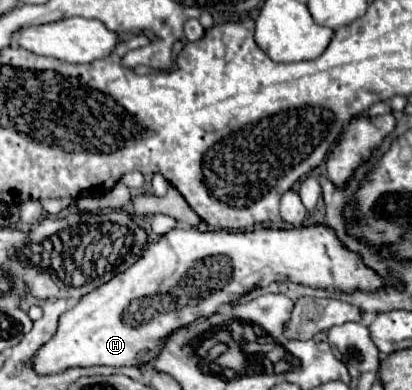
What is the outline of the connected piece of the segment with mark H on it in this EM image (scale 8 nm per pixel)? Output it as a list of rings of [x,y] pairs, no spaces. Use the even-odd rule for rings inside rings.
[[[304,226],[304,228],[290,228],[290,230],[256,228],[256,230],[252,230],[252,232],[226,232],[226,230],[200,232],[200,230],[196,230],[196,228],[188,228],[188,230],[184,230],[184,228],[172,228],[172,230],[170,230],[168,234],[164,234],[158,242],[150,242],[150,244],[144,248],[144,254],[142,254],[128,270],[112,276],[104,286],[100,286],[100,288],[96,288],[94,292],[82,296],[80,302],[78,302],[78,306],[72,308],[72,310],[68,310],[68,312],[64,314],[64,318],[60,320],[60,326],[58,326],[58,332],[52,336],[52,340],[46,342],[46,344],[38,350],[38,354],[32,358],[32,366],[34,366],[34,370],[36,370],[38,374],[56,374],[56,372],[62,372],[62,370],[72,368],[72,366],[82,366],[82,368],[84,368],[84,366],[136,366],[136,364],[142,364],[142,362],[152,362],[152,360],[158,356],[158,350],[160,350],[160,346],[164,344],[164,340],[166,340],[174,330],[178,330],[178,328],[182,328],[182,326],[188,326],[190,322],[194,322],[194,320],[200,318],[200,316],[212,316],[212,314],[216,314],[216,310],[218,310],[222,304],[230,304],[230,302],[242,298],[244,294],[248,294],[250,290],[258,288],[264,276],[268,276],[268,284],[290,280],[290,282],[296,282],[296,284],[302,284],[302,286],[328,288],[328,290],[330,290],[330,288],[338,288],[338,290],[342,290],[342,292],[352,292],[352,290],[378,290],[380,286],[384,286],[384,280],[382,280],[378,274],[374,274],[370,268],[366,268],[366,266],[362,264],[362,258],[360,258],[358,254],[346,250],[346,248],[340,244],[340,240],[336,238],[336,234],[334,234],[330,228],[326,228],[326,226]],[[202,276],[230,276],[230,280],[228,280],[228,284],[226,284],[222,290],[210,292],[208,296],[202,298]]]

